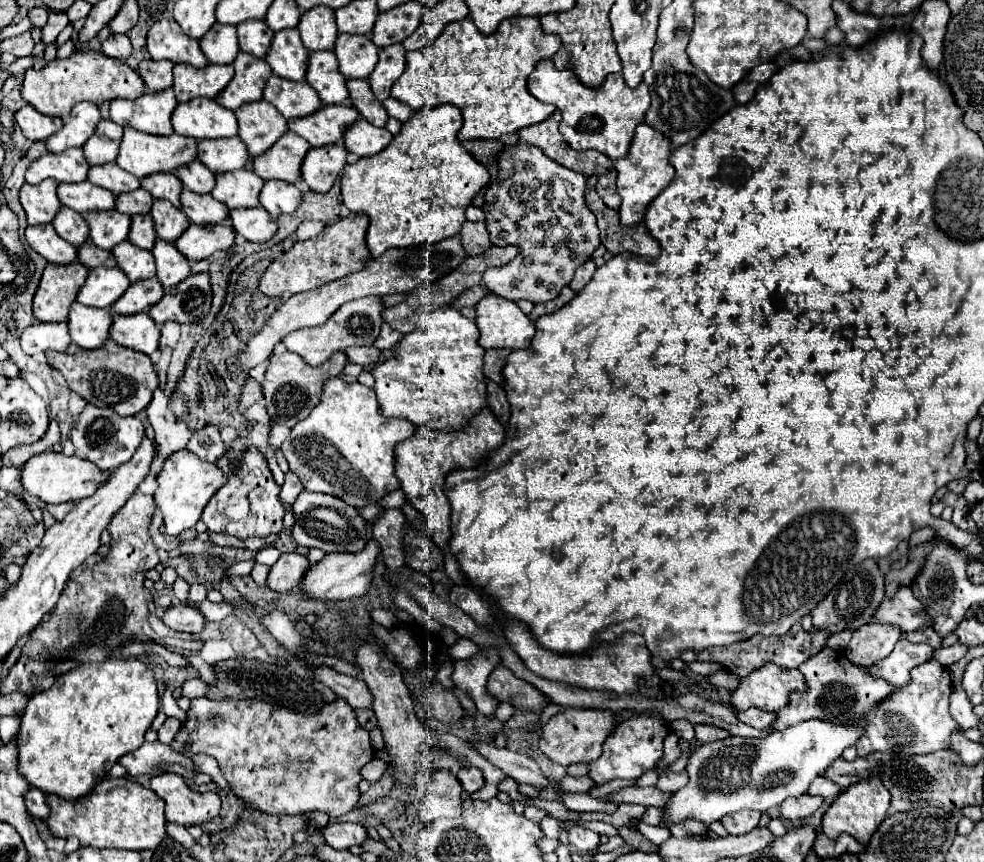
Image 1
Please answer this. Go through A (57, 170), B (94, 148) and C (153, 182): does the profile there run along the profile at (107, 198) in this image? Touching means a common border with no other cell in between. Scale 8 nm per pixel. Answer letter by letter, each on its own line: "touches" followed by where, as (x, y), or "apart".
A: touches (72, 182)
B: apart
C: apart

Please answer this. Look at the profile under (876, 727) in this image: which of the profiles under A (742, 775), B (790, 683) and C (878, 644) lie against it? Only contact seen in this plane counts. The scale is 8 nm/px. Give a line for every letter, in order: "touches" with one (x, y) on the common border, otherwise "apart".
A: touches (864, 730)
B: apart
C: apart

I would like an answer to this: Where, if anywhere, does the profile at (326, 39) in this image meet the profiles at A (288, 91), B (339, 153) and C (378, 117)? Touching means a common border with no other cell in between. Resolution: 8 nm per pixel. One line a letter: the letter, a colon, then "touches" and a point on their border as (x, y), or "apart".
A: apart
B: apart
C: apart

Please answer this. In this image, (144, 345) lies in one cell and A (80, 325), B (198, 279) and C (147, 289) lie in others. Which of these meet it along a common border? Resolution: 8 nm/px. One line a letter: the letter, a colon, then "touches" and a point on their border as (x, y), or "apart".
A: touches (110, 325)
B: touches (152, 319)
C: touches (128, 315)

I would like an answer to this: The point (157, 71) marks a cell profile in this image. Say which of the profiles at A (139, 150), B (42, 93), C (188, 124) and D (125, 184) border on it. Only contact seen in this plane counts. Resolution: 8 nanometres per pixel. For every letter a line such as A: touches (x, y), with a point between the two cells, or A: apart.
A: apart
B: touches (142, 80)
C: apart
D: apart

